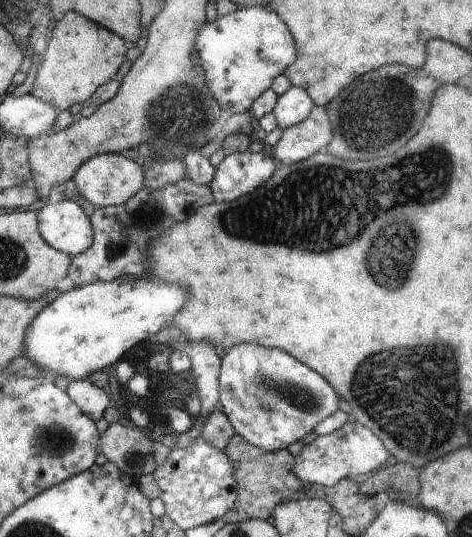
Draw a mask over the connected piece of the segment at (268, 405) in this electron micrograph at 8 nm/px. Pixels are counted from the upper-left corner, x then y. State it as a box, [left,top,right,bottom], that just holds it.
[221,343,339,452]

